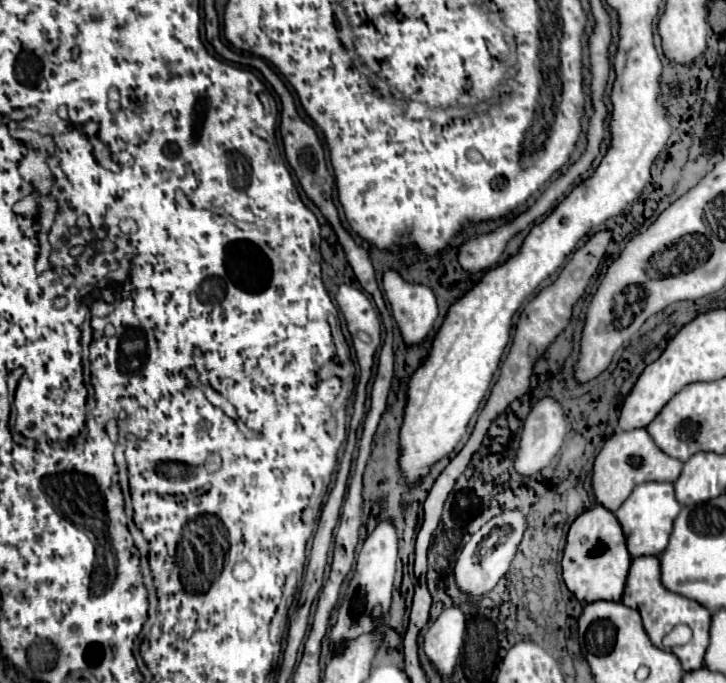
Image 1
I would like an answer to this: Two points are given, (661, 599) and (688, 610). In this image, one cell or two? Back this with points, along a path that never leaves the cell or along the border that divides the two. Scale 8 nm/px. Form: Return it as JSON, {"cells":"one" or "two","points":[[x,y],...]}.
{"cells":"one","points":[[676,604]]}

